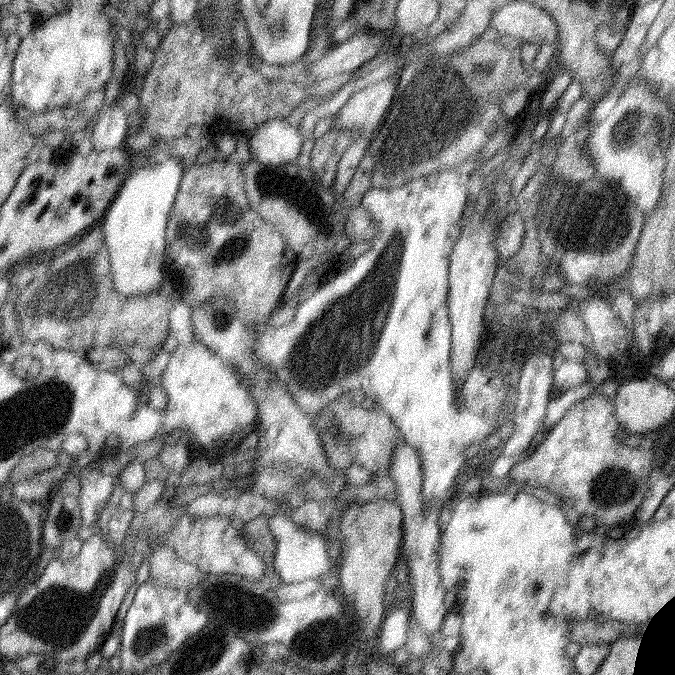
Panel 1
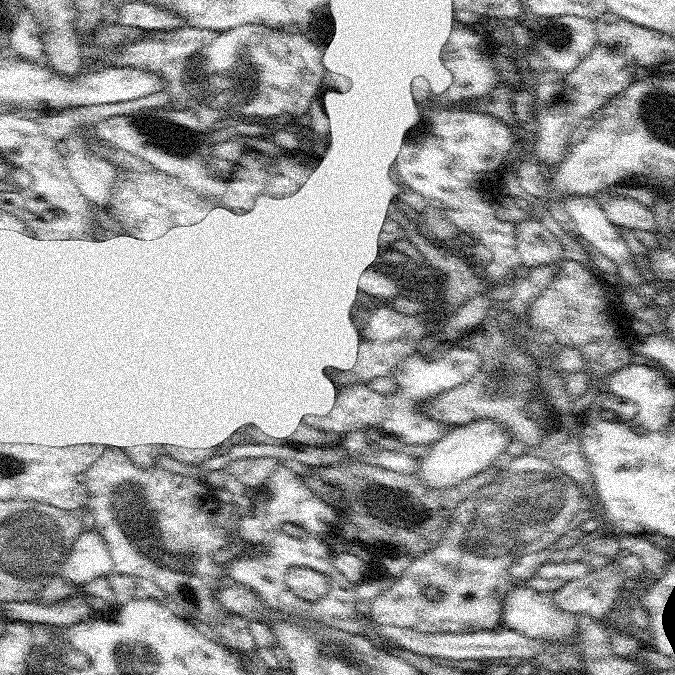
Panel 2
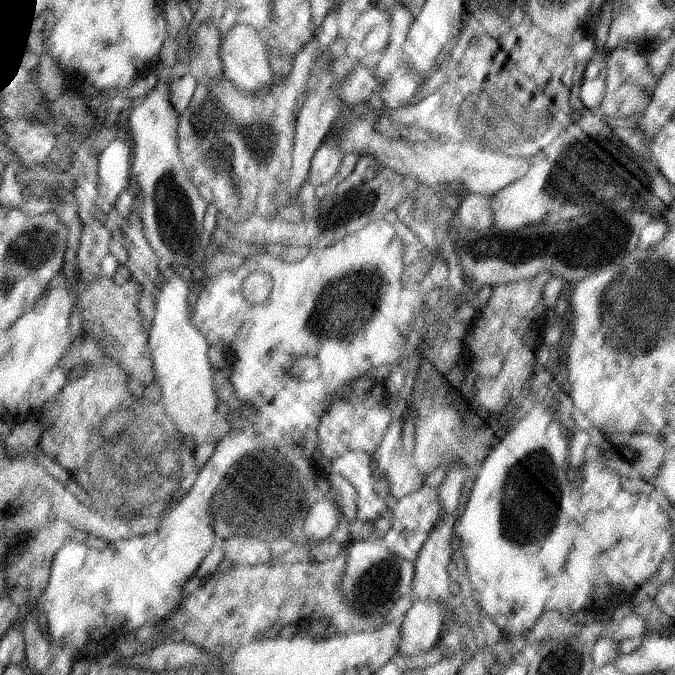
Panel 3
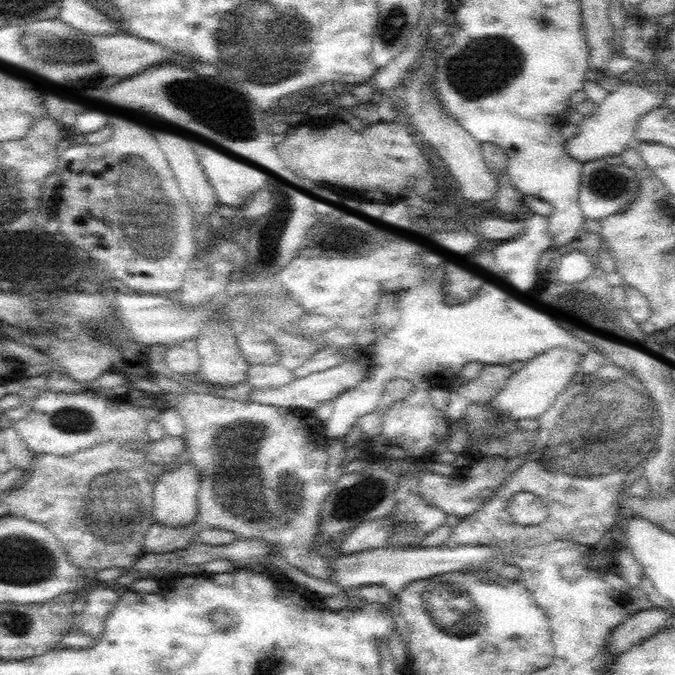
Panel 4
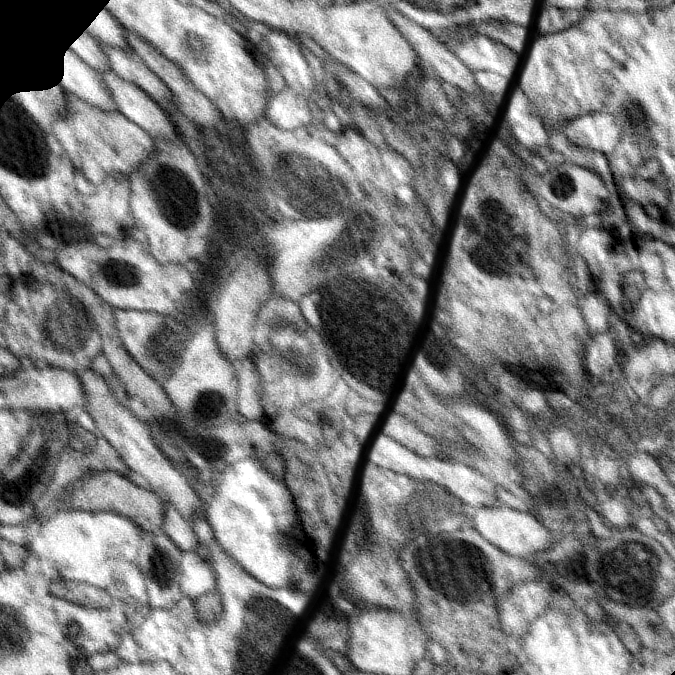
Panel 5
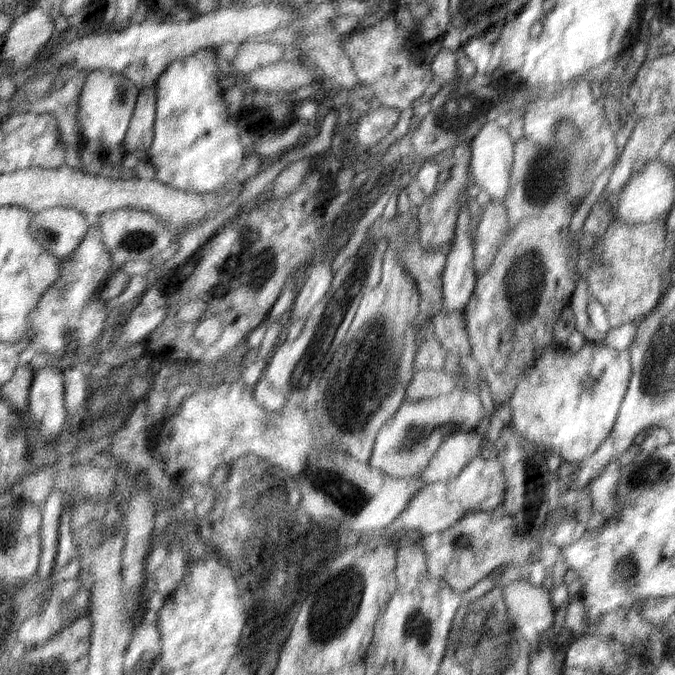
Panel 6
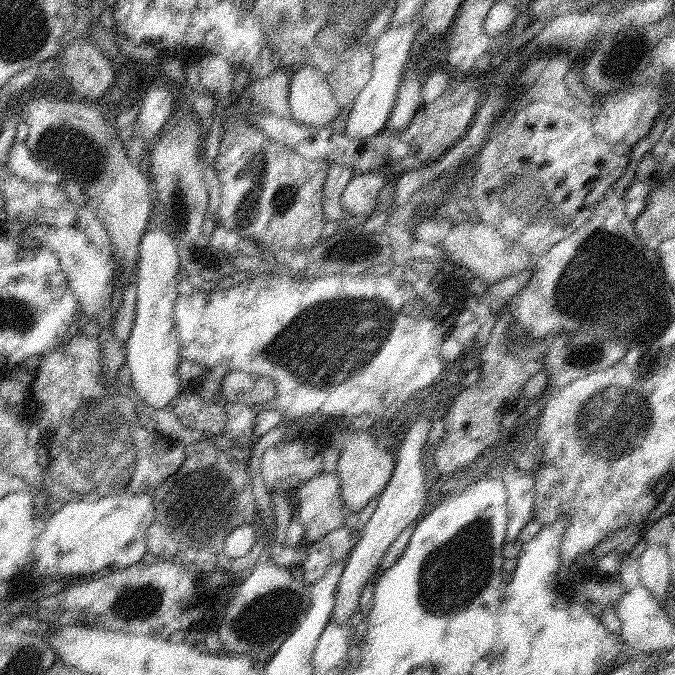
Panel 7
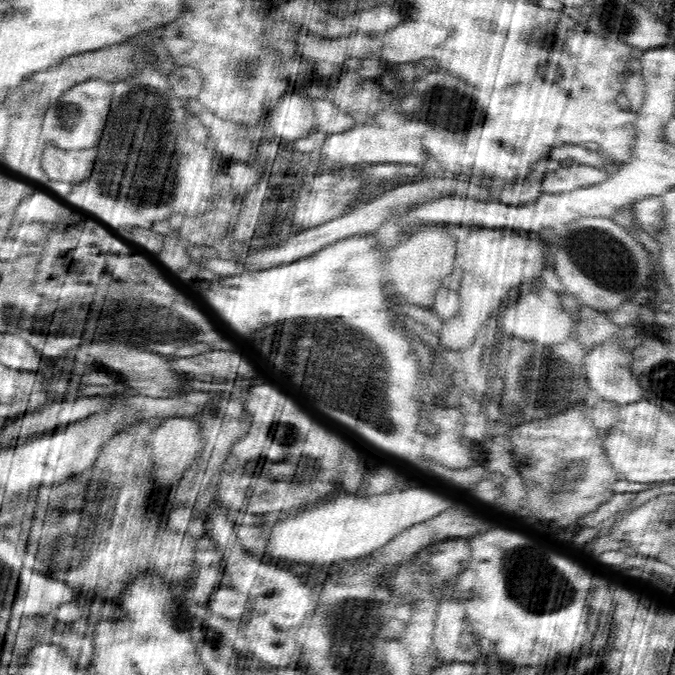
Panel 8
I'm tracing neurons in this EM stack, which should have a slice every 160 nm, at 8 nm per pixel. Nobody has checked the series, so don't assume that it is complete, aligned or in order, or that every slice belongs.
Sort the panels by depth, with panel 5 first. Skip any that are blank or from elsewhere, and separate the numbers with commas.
5, 6, 2, 4, 3, 7, 8, 1

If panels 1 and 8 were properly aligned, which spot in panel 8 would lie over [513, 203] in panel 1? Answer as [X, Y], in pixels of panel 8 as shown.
[148, 231]

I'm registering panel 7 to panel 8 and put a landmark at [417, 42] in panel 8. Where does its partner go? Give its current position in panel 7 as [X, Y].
[529, 583]

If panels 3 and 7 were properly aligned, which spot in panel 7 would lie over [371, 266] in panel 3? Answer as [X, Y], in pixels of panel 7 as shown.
[365, 316]

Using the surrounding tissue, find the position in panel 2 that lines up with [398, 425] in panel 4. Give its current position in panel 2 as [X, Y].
[291, 490]

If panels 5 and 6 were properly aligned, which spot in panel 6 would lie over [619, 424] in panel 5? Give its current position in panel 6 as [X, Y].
[343, 81]

